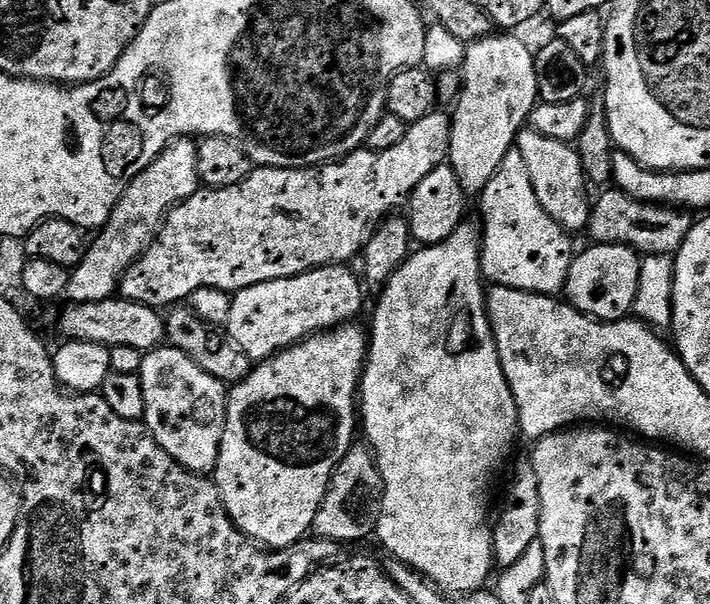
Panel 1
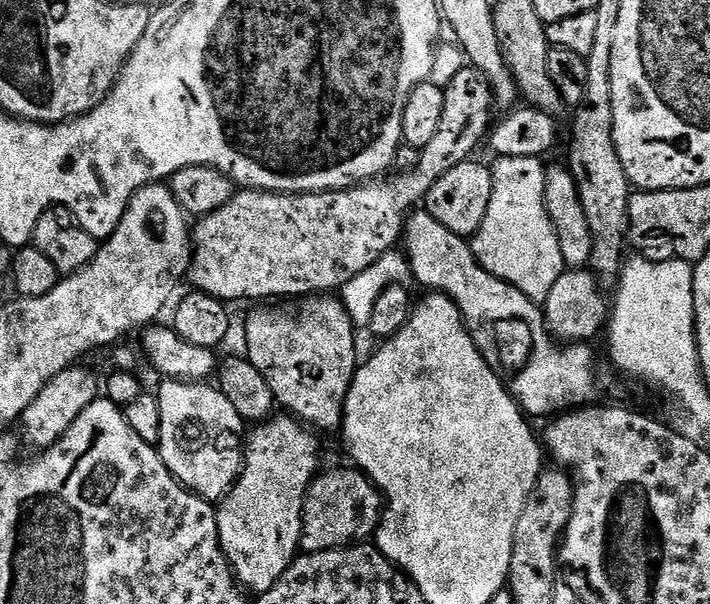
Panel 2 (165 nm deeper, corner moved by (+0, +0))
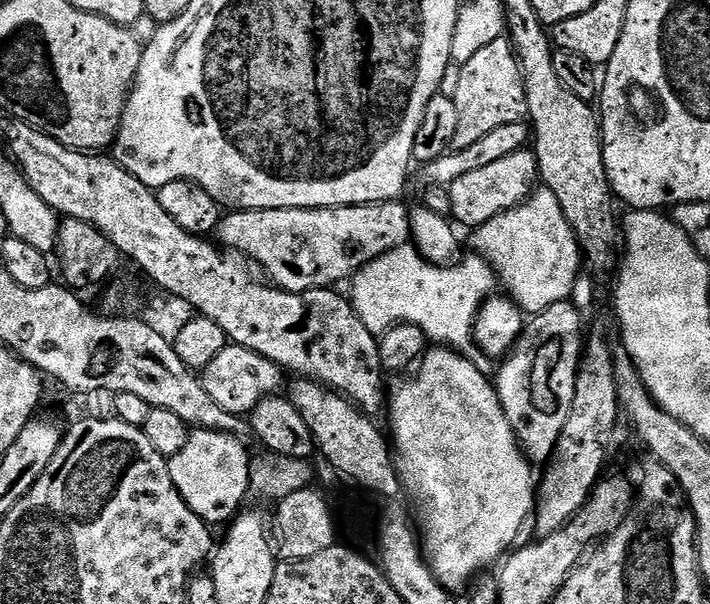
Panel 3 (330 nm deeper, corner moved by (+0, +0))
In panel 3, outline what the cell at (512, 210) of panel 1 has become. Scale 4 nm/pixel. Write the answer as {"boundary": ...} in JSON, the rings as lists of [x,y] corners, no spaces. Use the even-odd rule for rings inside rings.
{"boundary":[[[540,186],[516,208],[506,210],[471,233],[475,255],[481,256],[504,284],[507,295],[529,317],[563,300],[571,301],[574,282],[582,275],[582,257],[570,222],[549,188]]]}

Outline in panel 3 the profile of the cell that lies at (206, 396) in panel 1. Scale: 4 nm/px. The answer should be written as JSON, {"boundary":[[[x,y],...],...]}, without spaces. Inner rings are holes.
{"boundary":[[[196,428],[189,431],[188,441],[182,446],[182,450],[178,450],[178,454],[167,457],[170,478],[174,482],[178,494],[182,494],[186,506],[190,506],[190,510],[194,510],[194,514],[198,514],[198,518],[202,518],[209,526],[224,523],[227,525],[245,507],[244,499],[249,499],[252,466],[250,455],[248,456],[248,452],[240,440],[243,439],[239,435],[230,432]]]}

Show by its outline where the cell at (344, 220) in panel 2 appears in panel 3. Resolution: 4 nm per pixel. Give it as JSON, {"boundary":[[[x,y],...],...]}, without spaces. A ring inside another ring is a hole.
{"boundary":[[[501,38],[482,47],[470,61],[460,65],[458,90],[454,97],[458,106],[458,134],[454,134],[452,148],[466,150],[478,138],[498,130],[498,126],[519,124],[528,115],[524,74],[512,41]]]}

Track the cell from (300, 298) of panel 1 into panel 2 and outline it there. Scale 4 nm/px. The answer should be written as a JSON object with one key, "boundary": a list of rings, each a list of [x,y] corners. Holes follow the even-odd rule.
{"boundary":[[[317,294],[315,296],[309,296],[301,299],[299,302],[292,302],[289,308],[268,308],[272,306],[256,306],[252,313],[248,316],[248,321],[244,324],[244,344],[248,347],[246,351],[246,359],[257,368],[262,375],[268,380],[270,390],[274,394],[276,404],[281,409],[287,410],[295,419],[303,422],[309,429],[317,430],[321,428],[324,432],[332,432],[341,427],[344,422],[344,403],[348,397],[348,388],[352,384],[352,380],[356,377],[356,370],[358,367],[358,359],[356,360],[356,336],[354,331],[354,325],[350,314],[344,309],[343,303],[339,299],[333,298],[328,294]]]}

